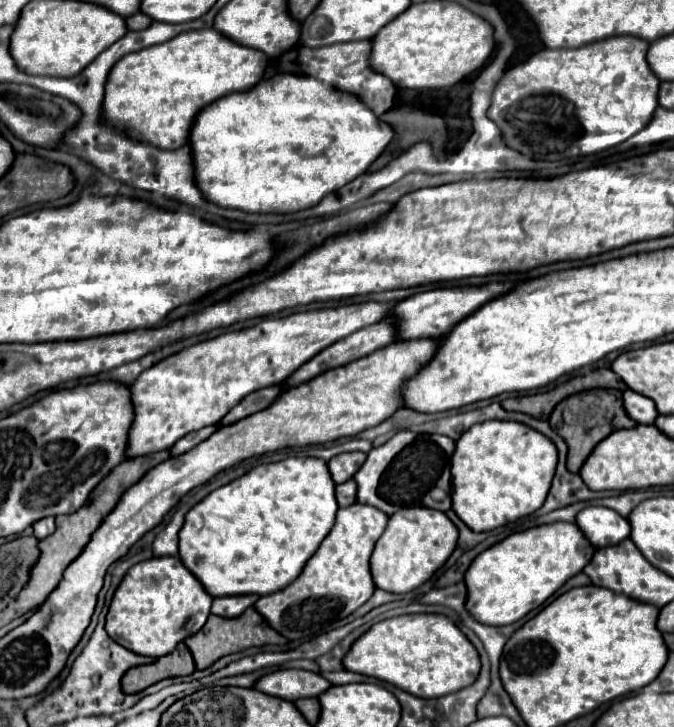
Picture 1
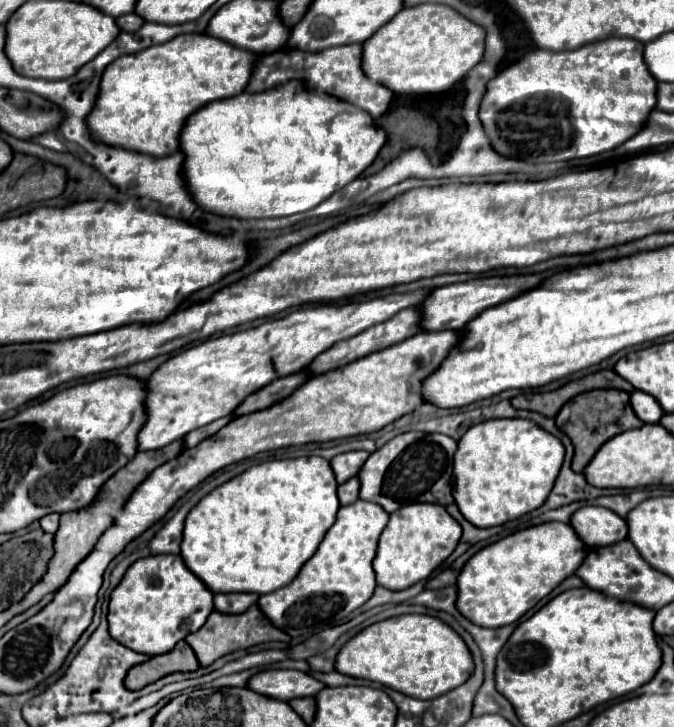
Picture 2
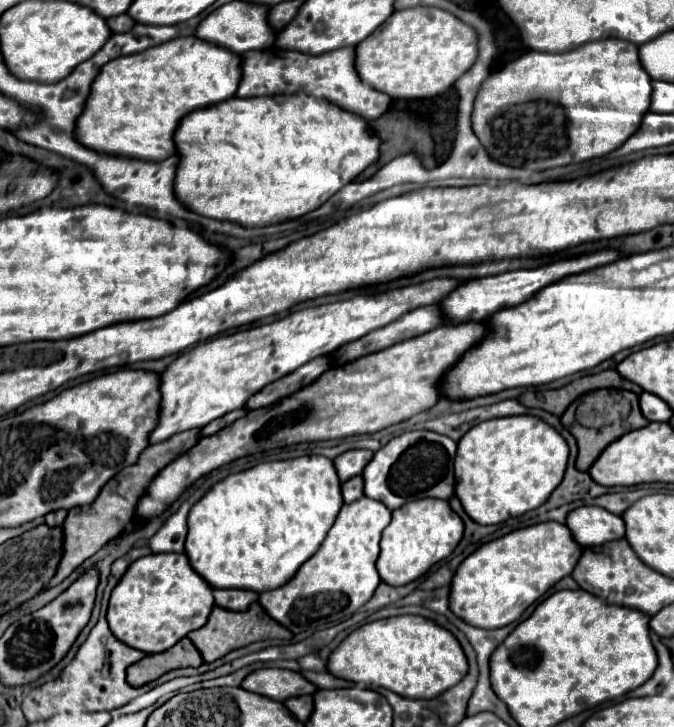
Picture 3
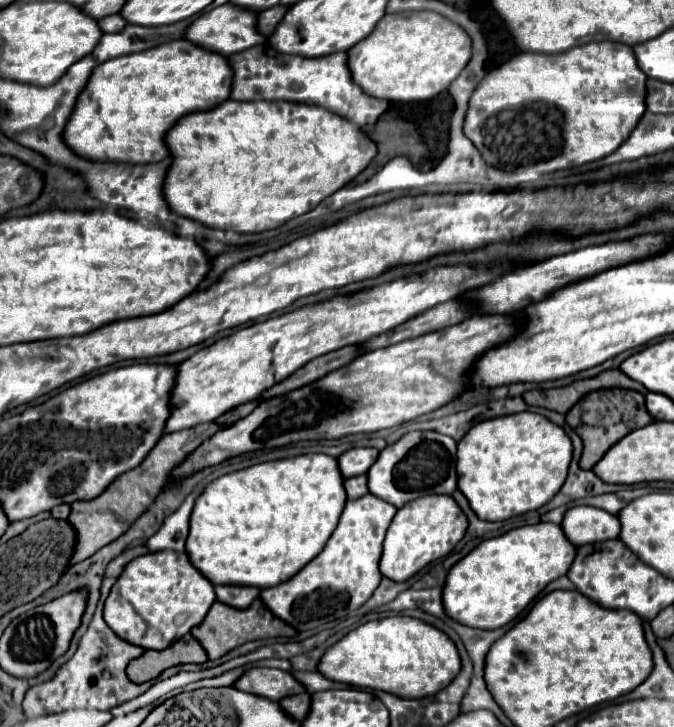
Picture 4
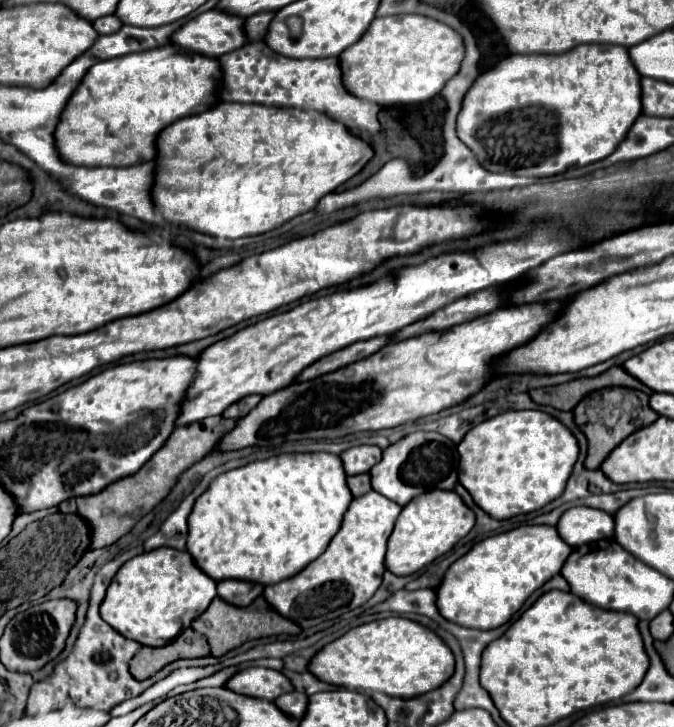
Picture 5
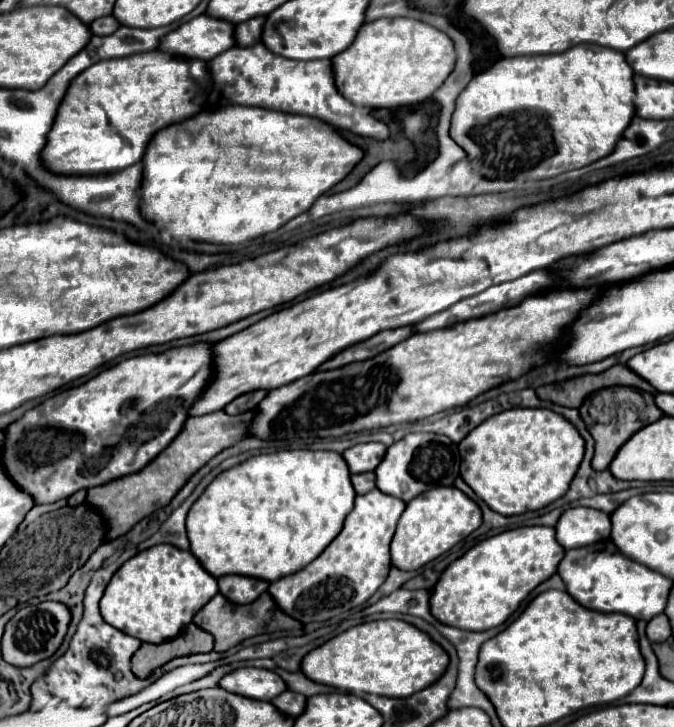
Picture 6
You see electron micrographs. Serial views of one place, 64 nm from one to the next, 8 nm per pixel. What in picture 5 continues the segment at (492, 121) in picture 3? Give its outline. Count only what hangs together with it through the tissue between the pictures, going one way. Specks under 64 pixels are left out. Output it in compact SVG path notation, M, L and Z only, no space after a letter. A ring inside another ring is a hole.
M582 44L582 46L576 46L576 48L572 48L564 54L556 54L556 56L512 54L508 58L504 58L496 68L484 72L476 80L476 84L472 84L472 88L468 90L468 96L464 96L464 108L458 116L458 134L460 134L460 140L464 140L464 144L468 144L472 148L472 152L476 152L476 160L480 160L480 164L490 172L506 172L506 174L516 174L516 176L554 176L558 172L564 172L570 166L586 166L586 164L592 164L596 160L602 160L616 150L616 146L624 140L626 132L632 128L636 118L642 114L640 112L642 110L640 80L642 80L642 76L634 68L630 54L628 54L628 48L624 48L624 46Z

